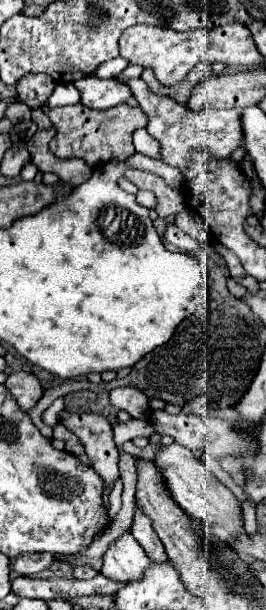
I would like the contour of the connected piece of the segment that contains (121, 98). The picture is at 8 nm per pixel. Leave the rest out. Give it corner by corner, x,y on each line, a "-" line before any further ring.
94,75
76,81
74,87
80,91
80,103
88,105
90,109
110,109
126,103
126,99
132,95
122,81
98,79

